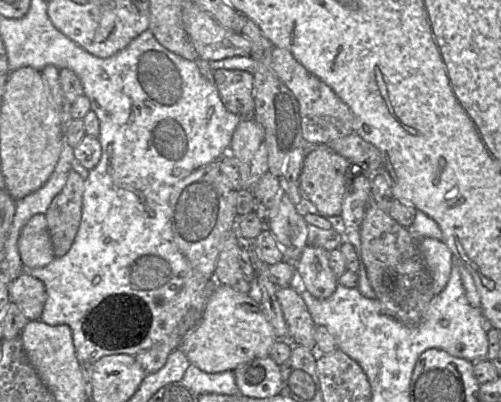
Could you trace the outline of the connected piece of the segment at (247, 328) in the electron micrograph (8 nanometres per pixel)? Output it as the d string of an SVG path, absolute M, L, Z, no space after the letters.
M216 285L197 325L183 338L180 349L189 362L206 373L234 371L240 365L256 358L269 356L277 340L271 324L260 304L248 294L226 285Z

